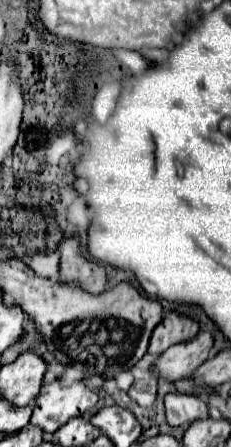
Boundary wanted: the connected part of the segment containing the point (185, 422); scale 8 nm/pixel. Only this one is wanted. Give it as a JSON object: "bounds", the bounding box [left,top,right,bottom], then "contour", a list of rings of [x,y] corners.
{"bounds":[165,393,207,427],"contour":[[[169,393],[165,395],[165,411],[167,411],[167,423],[171,427],[189,427],[197,419],[207,419],[207,403],[199,399],[197,395],[185,395],[185,393]]]}

